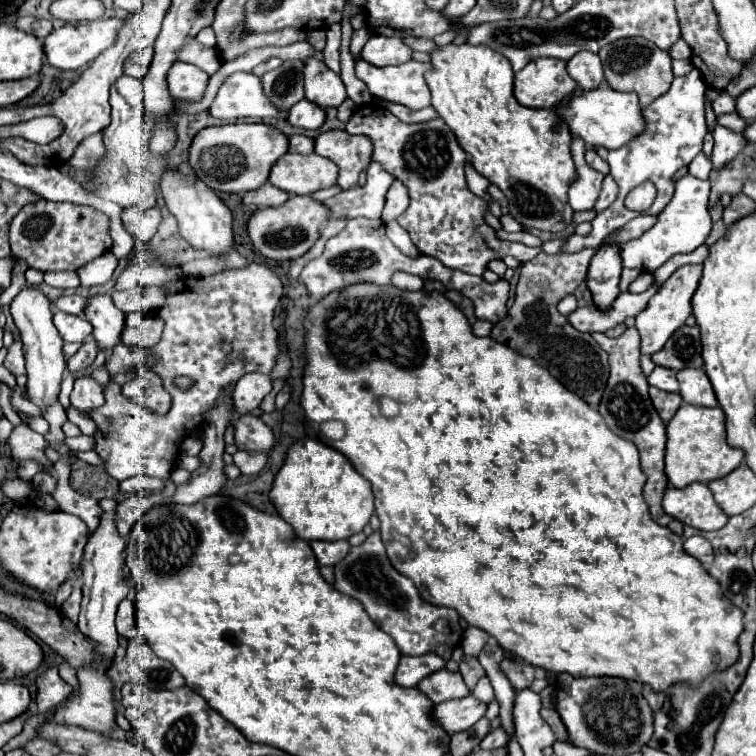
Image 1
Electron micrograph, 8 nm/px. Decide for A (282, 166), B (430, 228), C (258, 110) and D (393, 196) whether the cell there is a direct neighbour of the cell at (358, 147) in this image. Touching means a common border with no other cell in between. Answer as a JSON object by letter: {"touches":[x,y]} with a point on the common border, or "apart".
{"A":{"touches":[332,162]},"B":{"touches":[364,136]},"C":"apart","D":"apart"}

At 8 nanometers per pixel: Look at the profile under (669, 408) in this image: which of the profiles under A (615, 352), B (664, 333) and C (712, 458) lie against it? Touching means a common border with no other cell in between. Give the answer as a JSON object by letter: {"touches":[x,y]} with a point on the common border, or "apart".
{"A":{"touches":[654,406]},"B":"apart","C":{"touches":[675,412]}}

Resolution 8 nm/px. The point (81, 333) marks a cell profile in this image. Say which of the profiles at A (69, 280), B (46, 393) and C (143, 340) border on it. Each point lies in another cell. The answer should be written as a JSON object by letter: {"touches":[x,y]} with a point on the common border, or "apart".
{"A":"apart","B":{"touches":[56,328]},"C":"apart"}

